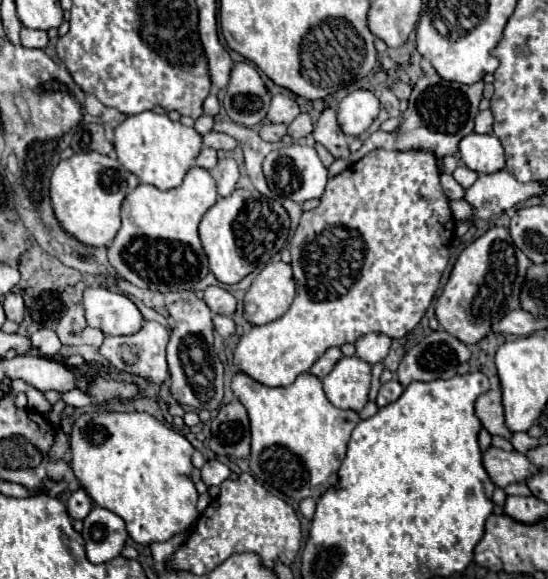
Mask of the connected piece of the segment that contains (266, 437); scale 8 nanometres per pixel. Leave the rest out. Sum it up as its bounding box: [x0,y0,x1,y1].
[231,371,361,501]

